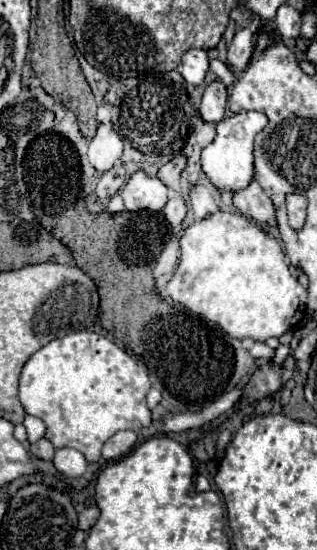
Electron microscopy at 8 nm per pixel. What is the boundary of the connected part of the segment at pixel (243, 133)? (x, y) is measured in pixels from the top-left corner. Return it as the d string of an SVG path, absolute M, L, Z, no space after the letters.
M244 111L236 115L226 115L216 125L216 139L202 151L202 171L210 177L210 181L218 189L244 189L244 185L250 183L254 175L254 155L252 155L252 143L256 133L264 129L268 119L262 113L256 111Z

